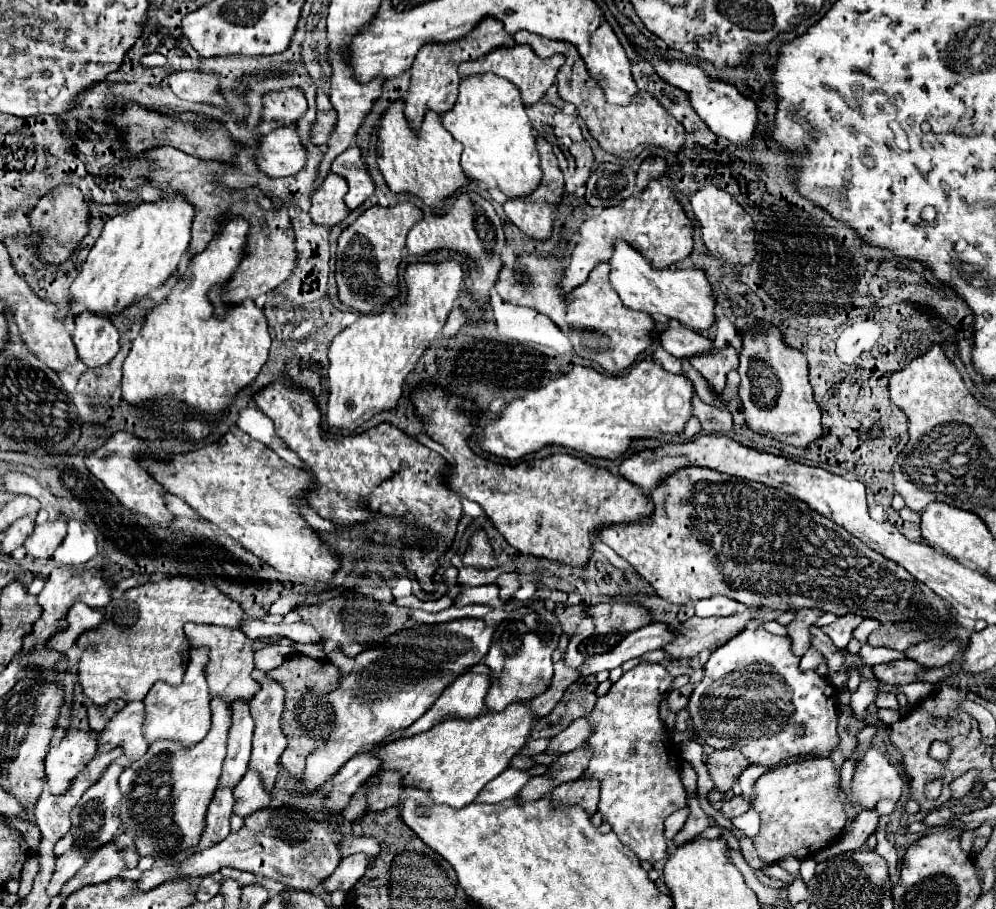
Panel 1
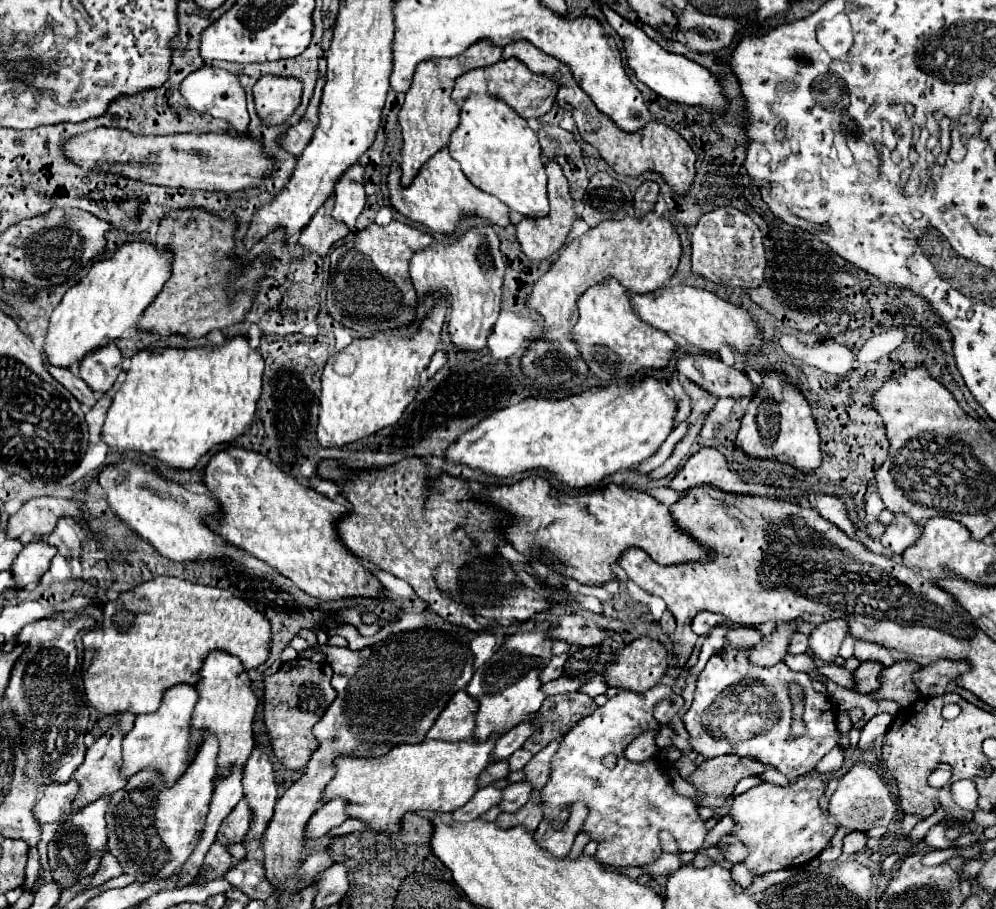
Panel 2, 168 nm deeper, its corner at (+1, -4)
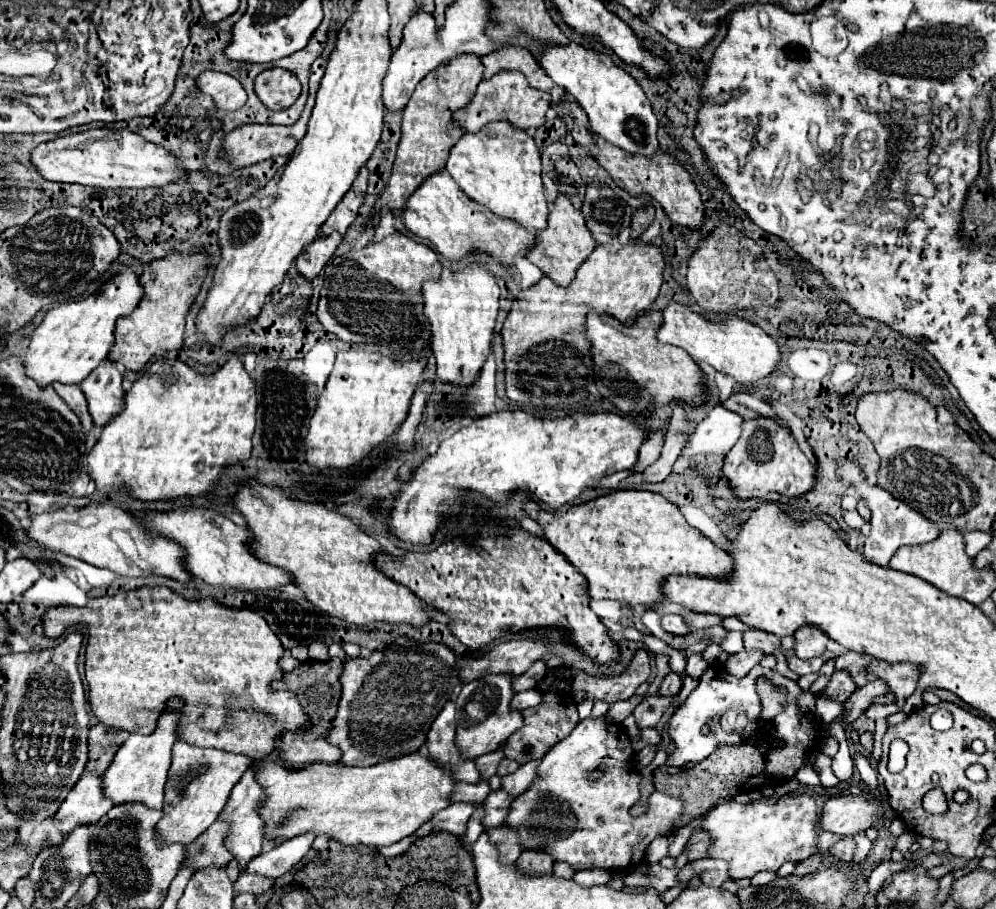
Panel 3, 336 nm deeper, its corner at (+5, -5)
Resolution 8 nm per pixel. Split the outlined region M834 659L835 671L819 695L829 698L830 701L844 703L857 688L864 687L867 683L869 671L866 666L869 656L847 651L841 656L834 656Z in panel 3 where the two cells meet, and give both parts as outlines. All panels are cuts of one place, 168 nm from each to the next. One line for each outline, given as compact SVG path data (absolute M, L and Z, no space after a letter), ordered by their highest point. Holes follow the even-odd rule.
M847 651L841 656L834 656L834 659L835 671L844 670L849 672L857 688L864 687L869 674L869 671L866 669L869 656L859 654L859 652Z
M844 670L834 671L829 681L819 695L829 698L830 701L844 703L848 700L849 695L855 693L857 689L850 673Z

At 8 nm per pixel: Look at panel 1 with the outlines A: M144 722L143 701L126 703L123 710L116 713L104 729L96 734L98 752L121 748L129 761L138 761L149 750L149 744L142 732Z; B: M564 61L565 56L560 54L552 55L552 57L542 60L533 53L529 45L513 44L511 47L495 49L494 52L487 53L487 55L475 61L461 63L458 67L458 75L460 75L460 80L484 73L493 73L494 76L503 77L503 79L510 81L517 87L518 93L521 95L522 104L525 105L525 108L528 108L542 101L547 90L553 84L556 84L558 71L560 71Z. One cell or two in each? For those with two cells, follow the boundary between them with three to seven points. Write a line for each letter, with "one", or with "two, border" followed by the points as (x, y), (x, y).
A: one
B: one

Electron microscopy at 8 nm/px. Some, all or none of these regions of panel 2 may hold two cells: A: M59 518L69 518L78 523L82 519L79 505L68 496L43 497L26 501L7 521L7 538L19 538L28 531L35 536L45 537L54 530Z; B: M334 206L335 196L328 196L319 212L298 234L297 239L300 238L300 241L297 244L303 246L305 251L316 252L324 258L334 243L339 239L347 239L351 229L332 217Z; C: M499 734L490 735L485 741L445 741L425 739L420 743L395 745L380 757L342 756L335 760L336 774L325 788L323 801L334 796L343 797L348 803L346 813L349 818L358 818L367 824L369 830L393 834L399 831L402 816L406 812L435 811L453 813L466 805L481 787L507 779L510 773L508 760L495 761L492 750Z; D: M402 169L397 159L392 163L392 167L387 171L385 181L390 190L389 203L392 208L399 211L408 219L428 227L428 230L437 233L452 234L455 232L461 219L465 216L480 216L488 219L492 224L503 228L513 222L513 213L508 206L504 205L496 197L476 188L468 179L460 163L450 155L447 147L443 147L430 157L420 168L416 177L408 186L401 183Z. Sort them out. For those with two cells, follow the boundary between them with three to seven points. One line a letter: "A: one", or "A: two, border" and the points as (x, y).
A: one
B: one
C: two, border (494, 762), (479, 775), (477, 779), (479, 787)
D: one

